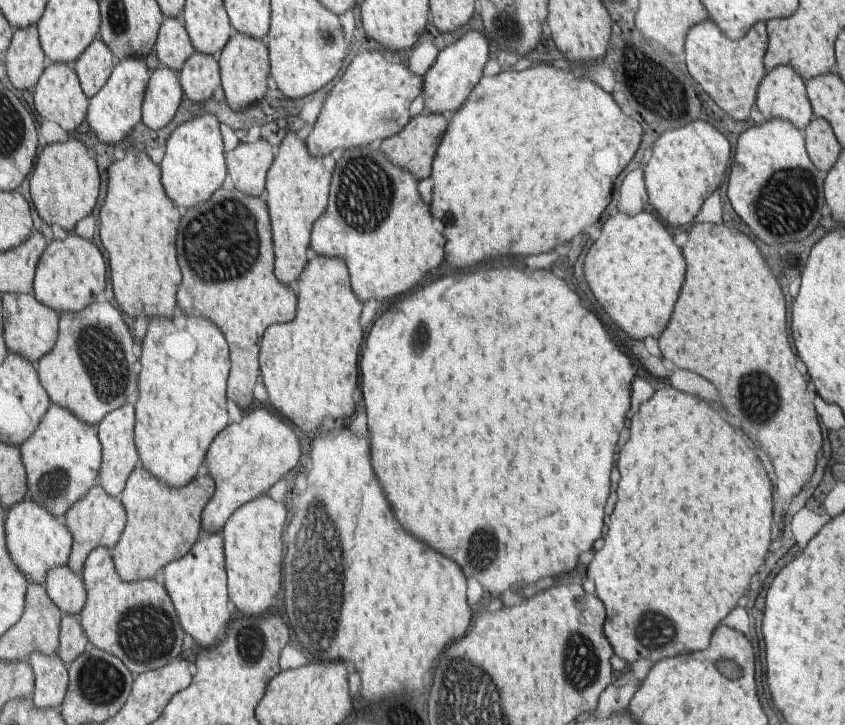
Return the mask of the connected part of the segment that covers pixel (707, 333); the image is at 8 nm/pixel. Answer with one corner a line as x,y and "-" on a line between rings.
694,223
682,250
687,264
685,282
681,288
680,299
676,302
678,310
674,310
674,322
669,322
665,332
658,338
662,356
673,362
676,369
690,371
710,380
720,392
718,396
724,410
738,420
744,432
748,422
752,424
750,432
754,432
756,436
764,434
764,438
760,440
766,440
766,444
762,442
760,446
768,452
774,466
778,492
783,498
793,498
804,488
804,484
810,481
810,476
814,472
822,448
822,430
818,423
815,404
812,404
818,394
808,392
808,382
802,378
800,370
796,370
798,360
788,340
788,308
784,302
782,288
778,280
772,276
752,238
748,238
731,225

